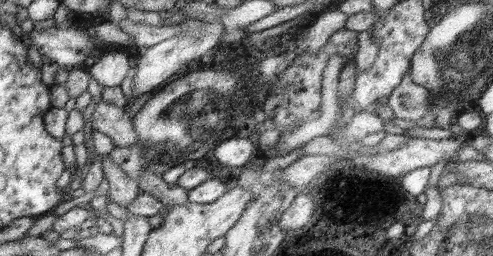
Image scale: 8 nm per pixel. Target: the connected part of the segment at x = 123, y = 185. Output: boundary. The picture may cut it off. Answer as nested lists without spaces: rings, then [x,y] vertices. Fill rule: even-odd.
[[[102,154],[101,162],[103,162],[103,173],[105,178],[109,181],[109,194],[107,195],[107,200],[109,202],[115,203],[116,205],[121,205],[127,207],[136,197],[139,195],[139,186],[135,181],[131,181],[113,161],[108,154]]]

